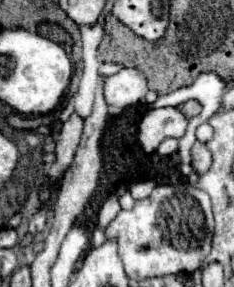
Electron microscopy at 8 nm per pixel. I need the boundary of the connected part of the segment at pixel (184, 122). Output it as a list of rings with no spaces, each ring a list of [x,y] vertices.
[[[178,107],[150,109],[138,127],[138,143],[146,153],[158,149],[166,137],[182,137],[188,127],[188,117]]]

